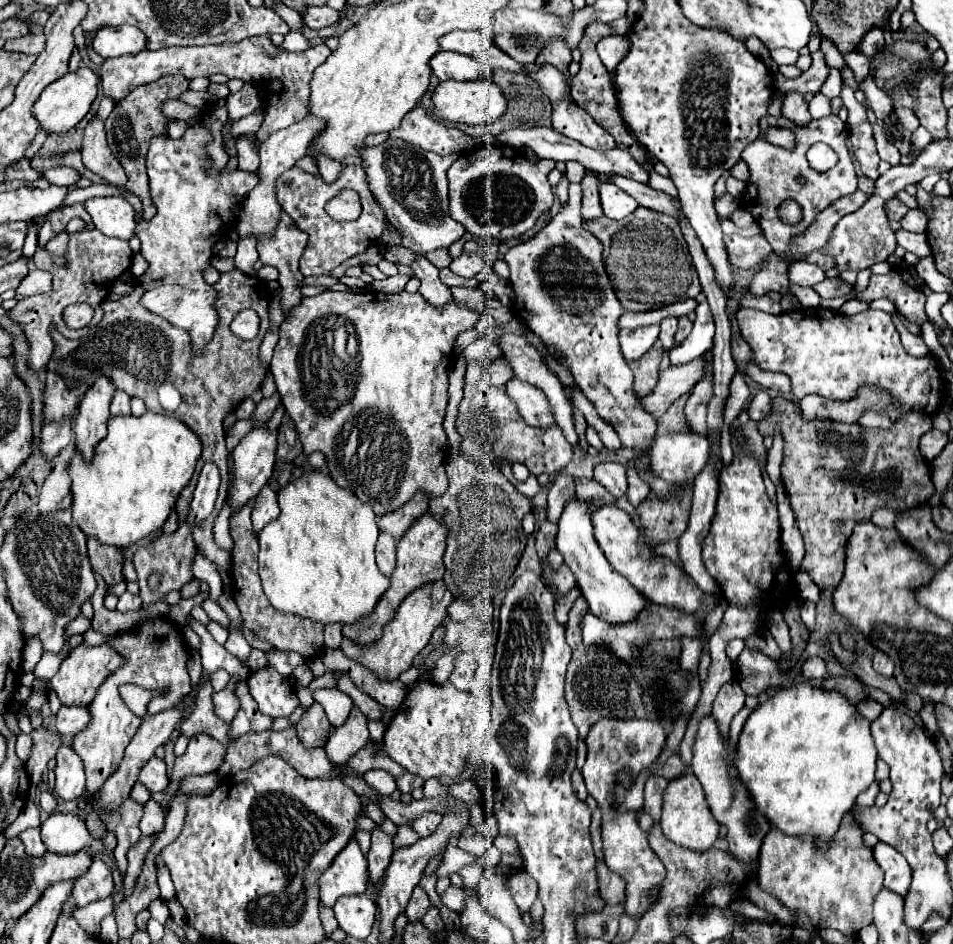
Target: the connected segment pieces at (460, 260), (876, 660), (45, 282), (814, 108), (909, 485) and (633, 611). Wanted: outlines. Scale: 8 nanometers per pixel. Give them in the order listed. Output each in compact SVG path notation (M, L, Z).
M461 253L457 259L451 261L449 269L459 277L475 277L483 269L483 259L475 253Z
M877 651L875 657L873 657L873 669L885 677L893 677L893 661L883 653L883 651Z
M33 269L27 273L27 277L21 281L21 285L17 287L17 293L23 295L23 297L29 297L29 295L37 295L37 293L45 293L49 291L51 287L51 275L47 271L41 271L41 269Z
M817 93L811 101L809 101L809 113L817 119L821 119L821 117L825 117L825 115L829 115L831 113L831 107L829 107L829 99L825 97L825 95L821 95L821 93Z
M783 397L773 399L773 413L769 419L763 419L759 425L763 437L773 437L779 429L783 437L783 465L781 477L795 513L795 523L805 541L805 559L799 565L801 571L807 571L813 583L819 589L835 589L841 581L845 569L845 543L853 533L853 527L861 521L869 521L875 509L887 507L891 511L907 511L925 503L935 487L931 483L931 465L919 453L919 439L923 433L931 431L931 417L923 413L911 413L899 423L893 423L891 429L865 429L857 423L835 423L835 421L813 421L807 423L801 417L799 405L785 401Z
M573 497L561 519L559 519L559 533L557 533L557 549L565 559L565 565L573 571L575 581L581 589L581 595L589 601L591 613L597 615L599 619L605 619L607 623L613 625L621 625L621 623L631 623L633 619L637 619L637 615L641 611L645 611L645 607L651 605L649 599L645 599L631 583L627 583L627 579L623 575L619 575L609 561L605 559L603 551L599 549L595 537L593 537L593 523L591 523L591 509L587 505L585 499Z

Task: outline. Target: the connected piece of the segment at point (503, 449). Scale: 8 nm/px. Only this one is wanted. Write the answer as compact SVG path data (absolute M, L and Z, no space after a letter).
M481 361L467 363L463 393L465 395L459 403L459 413L455 419L457 433L461 435L461 453L483 471L499 469L499 461L505 459L509 463L523 463L531 475L541 475L545 471L557 473L571 461L573 447L565 441L561 429L557 425L549 429L529 427L521 419L517 405L509 399L505 389L495 387L485 379Z

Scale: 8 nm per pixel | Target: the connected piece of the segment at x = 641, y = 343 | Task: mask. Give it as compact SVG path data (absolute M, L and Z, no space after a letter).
M645 325L637 329L621 329L619 331L619 343L625 359L635 361L641 355L645 355L653 343L657 341L659 335L659 325Z

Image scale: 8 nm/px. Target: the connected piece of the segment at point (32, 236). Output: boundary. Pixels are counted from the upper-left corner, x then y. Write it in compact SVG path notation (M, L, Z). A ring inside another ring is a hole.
M29 223L27 239L25 239L25 245L23 245L23 257L25 257L25 259L31 259L31 257L35 255L35 249L37 249L37 231L35 231L35 227Z

